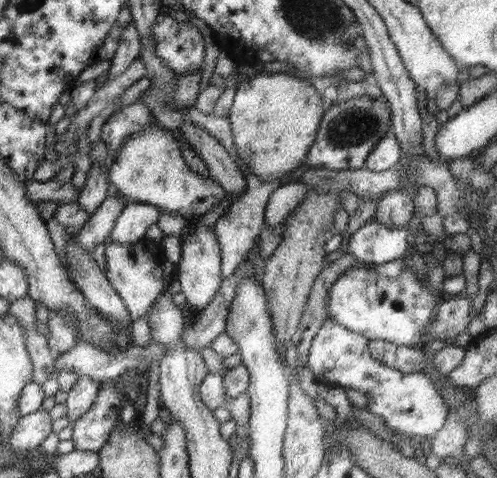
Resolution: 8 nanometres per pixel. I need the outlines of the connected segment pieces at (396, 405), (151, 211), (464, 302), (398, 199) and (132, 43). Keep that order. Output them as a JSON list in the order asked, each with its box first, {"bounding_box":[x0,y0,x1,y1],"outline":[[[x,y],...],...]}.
[{"bounding_box":[306,319,450,446],"outline":[[[328,319],[312,340],[306,370],[312,371],[318,384],[331,383],[366,393],[366,409],[381,416],[384,423],[398,435],[413,439],[417,446],[431,441],[450,413],[450,407],[440,395],[440,385],[427,373],[403,374],[388,368],[383,362],[372,358],[368,341],[363,334],[352,332],[346,325]]]},{"bounding_box":[110,200,162,244],"outline":[[[129,200],[122,210],[122,214],[116,219],[116,224],[110,233],[110,242],[119,244],[131,244],[145,238],[146,230],[152,224],[158,224],[162,212],[152,204],[141,204]]]},{"bounding_box":[432,298,472,344],"outline":[[[446,298],[445,302],[440,304],[438,316],[432,324],[432,338],[451,344],[450,338],[456,338],[458,334],[469,330],[472,308],[472,301],[468,298]]]},{"bounding_box":[376,191,415,227],"outline":[[[388,191],[382,200],[376,203],[376,219],[388,227],[404,227],[415,214],[415,204],[408,193]]]},{"bounding_box":[108,21,142,78],"outline":[[[131,21],[122,29],[118,48],[111,59],[108,78],[116,77],[126,71],[132,64],[132,61],[138,58],[140,48],[142,48],[142,40],[138,29],[136,29],[136,25]]]}]

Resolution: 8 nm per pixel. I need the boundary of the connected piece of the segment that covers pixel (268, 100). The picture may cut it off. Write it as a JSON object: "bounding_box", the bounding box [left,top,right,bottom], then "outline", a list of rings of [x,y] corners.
{"bounding_box":[228,72,325,182],"outline":[[[261,72],[240,83],[233,97],[228,120],[231,124],[236,150],[240,154],[239,163],[243,165],[245,172],[258,176],[262,182],[272,182],[272,180],[282,178],[288,172],[296,171],[306,163],[306,156],[318,138],[322,114],[325,114],[320,95],[310,82],[306,82],[306,78],[300,79],[286,73]]]}

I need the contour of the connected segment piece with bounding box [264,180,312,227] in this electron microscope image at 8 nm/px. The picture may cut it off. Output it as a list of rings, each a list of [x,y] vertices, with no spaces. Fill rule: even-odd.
[[[292,181],[291,183],[279,186],[270,194],[266,210],[264,210],[264,226],[274,227],[288,218],[292,210],[302,200],[306,200],[308,190],[311,190],[311,185],[302,181]]]

